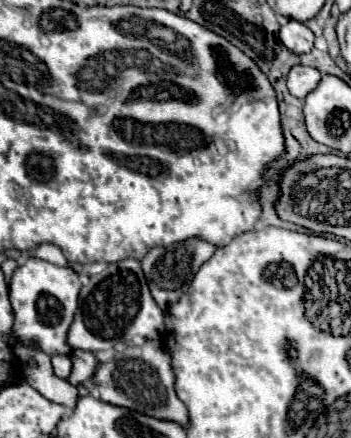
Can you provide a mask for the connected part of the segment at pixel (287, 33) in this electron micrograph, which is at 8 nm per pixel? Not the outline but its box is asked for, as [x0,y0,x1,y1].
[279,20,313,54]

